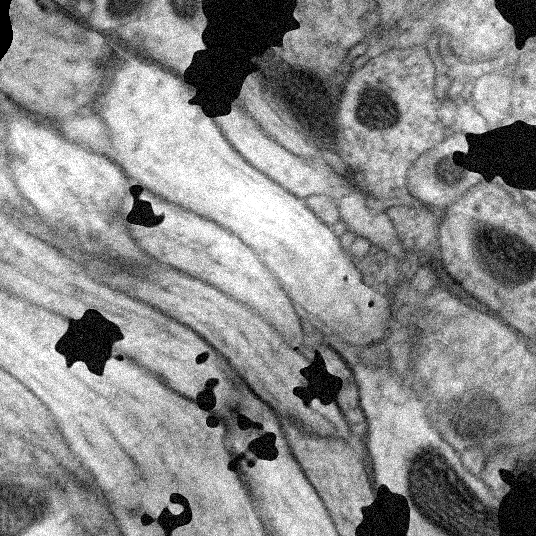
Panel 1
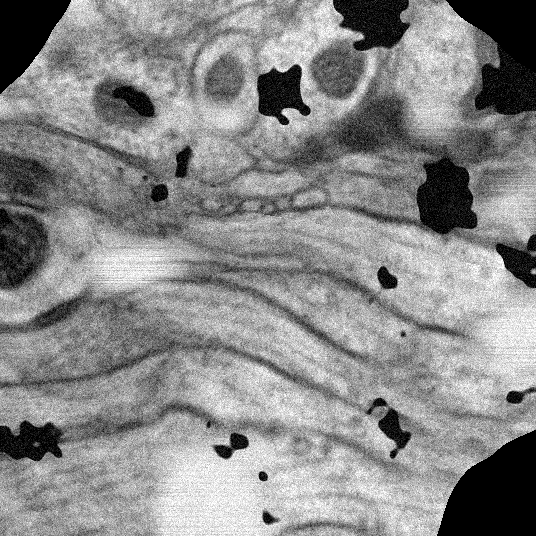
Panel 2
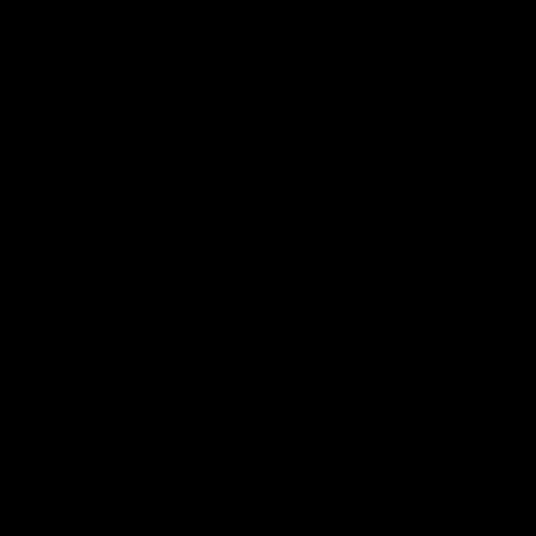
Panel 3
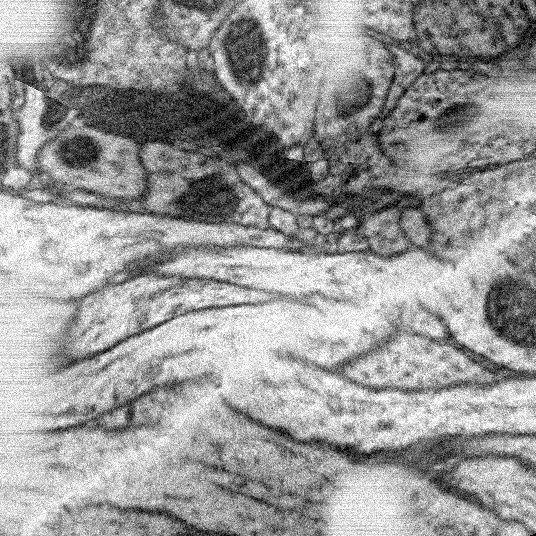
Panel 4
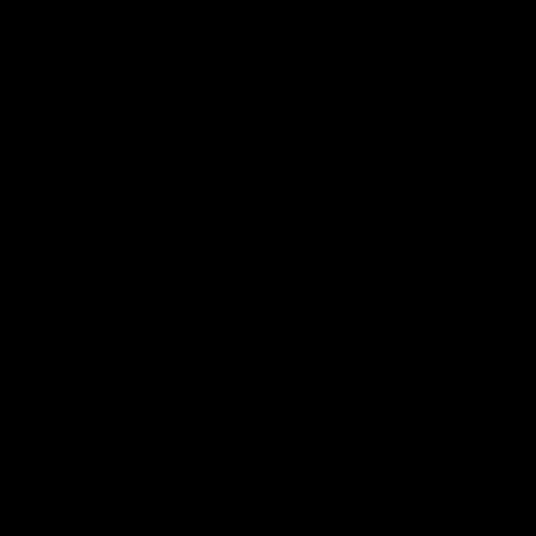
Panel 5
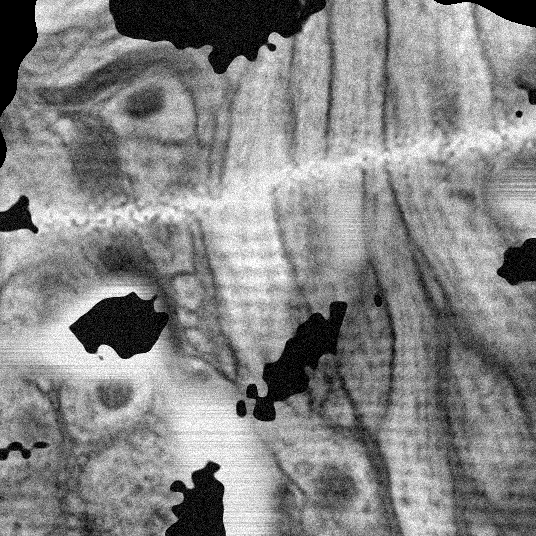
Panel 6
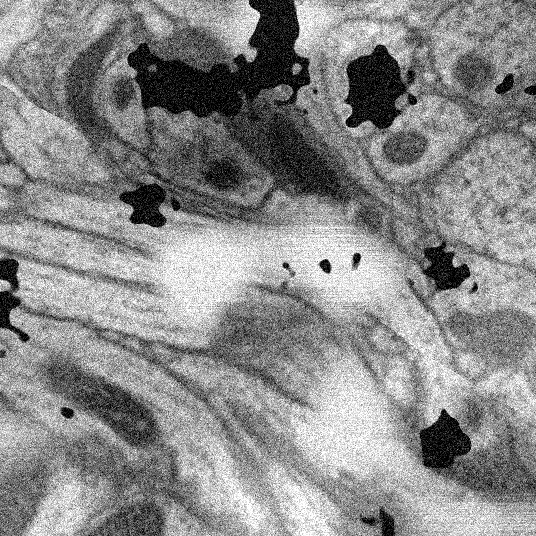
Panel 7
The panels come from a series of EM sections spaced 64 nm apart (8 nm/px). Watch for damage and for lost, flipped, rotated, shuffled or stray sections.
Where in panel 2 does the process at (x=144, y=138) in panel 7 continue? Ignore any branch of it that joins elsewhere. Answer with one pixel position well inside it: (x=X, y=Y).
(x=493, y=192)

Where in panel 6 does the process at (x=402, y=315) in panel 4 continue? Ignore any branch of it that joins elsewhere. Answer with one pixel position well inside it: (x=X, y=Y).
(x=339, y=408)

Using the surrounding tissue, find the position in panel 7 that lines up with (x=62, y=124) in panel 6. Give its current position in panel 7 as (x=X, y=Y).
(x=149, y=18)

